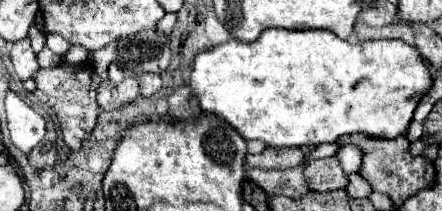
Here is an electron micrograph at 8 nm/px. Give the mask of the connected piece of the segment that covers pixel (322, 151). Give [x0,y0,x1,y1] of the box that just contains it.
[306,143,340,159]

